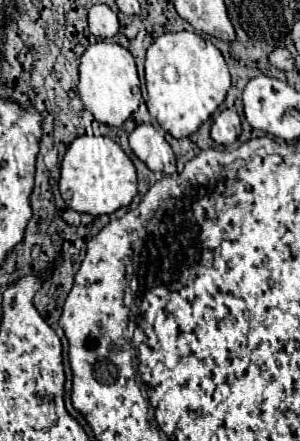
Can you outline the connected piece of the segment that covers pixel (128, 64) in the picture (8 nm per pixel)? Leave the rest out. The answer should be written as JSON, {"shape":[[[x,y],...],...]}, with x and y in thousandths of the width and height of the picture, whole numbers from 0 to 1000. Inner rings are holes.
{"shape":[[[327,91],[307,100],[267,136],[260,218],[327,277],[360,286],[407,286],[407,277],[433,268],[447,249],[460,249],[460,236],[473,227],[447,127],[387,95]]]}

